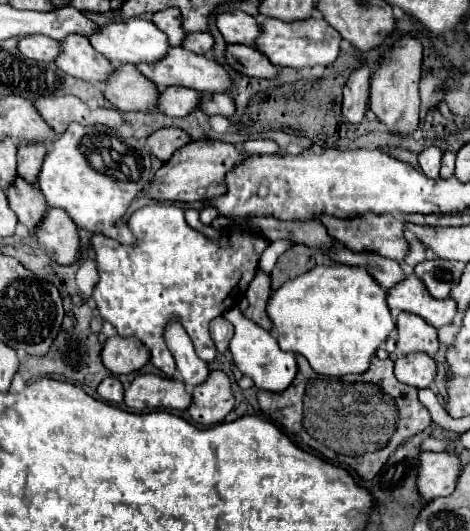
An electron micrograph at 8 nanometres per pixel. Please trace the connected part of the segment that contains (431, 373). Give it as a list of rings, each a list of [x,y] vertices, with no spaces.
[[[428,354],[400,356],[396,360],[394,374],[402,384],[408,384],[414,388],[428,388],[436,378],[436,362]]]

